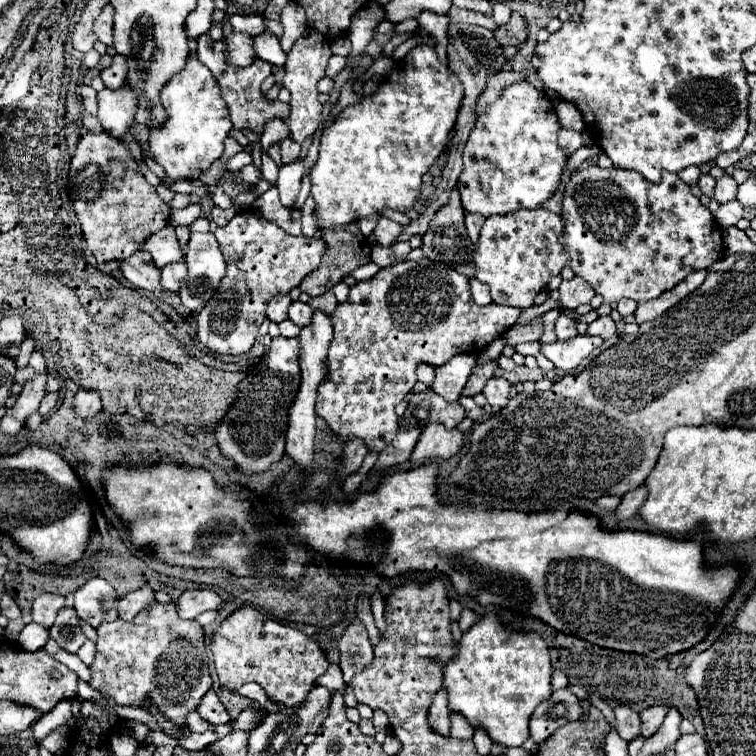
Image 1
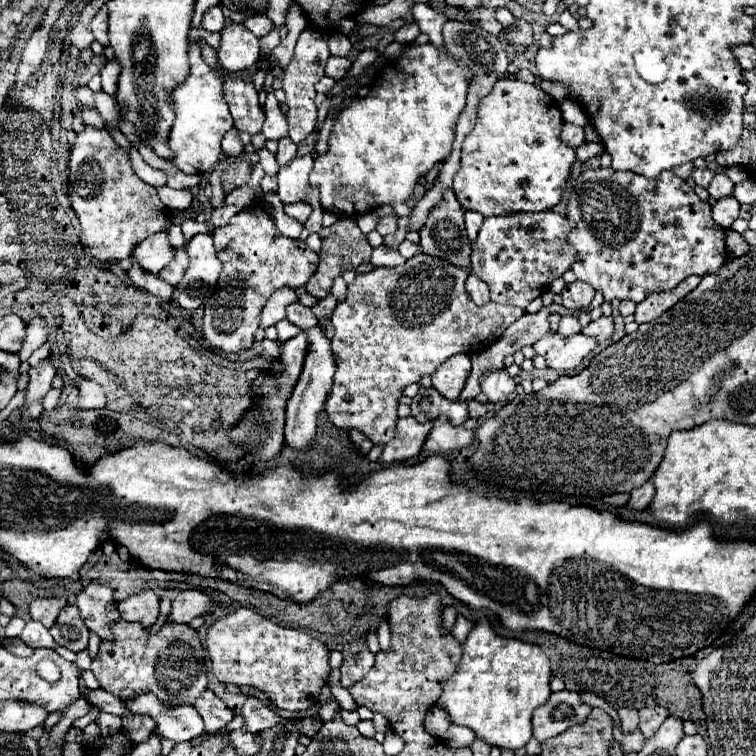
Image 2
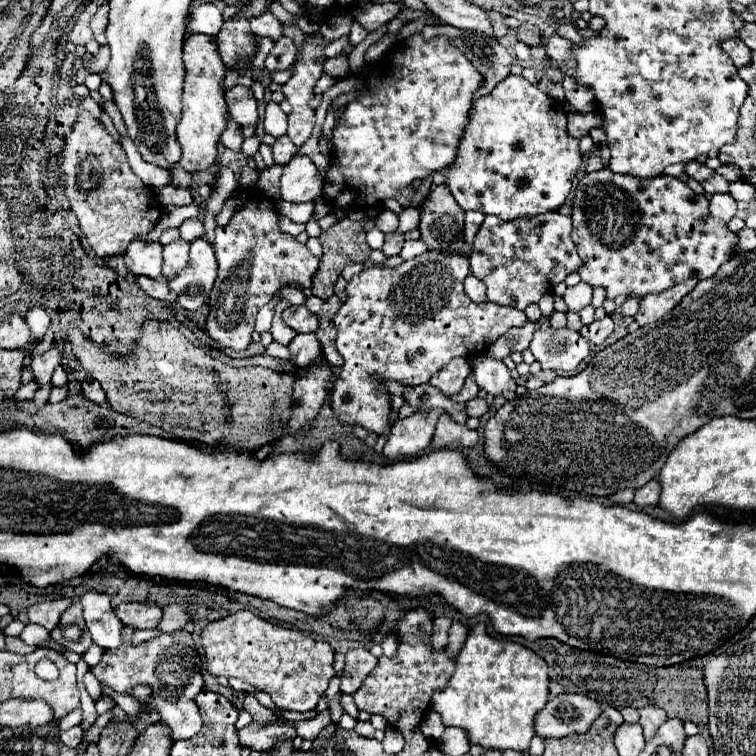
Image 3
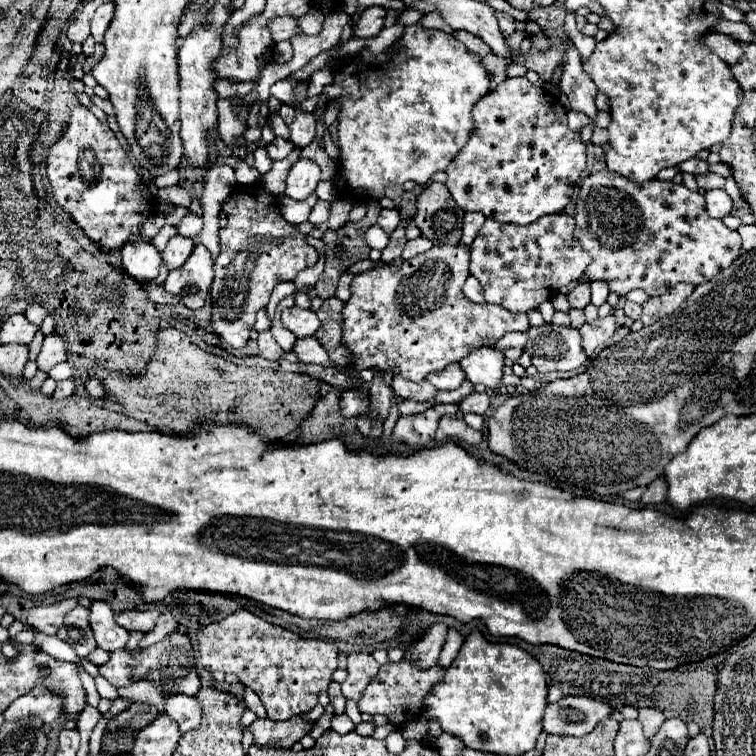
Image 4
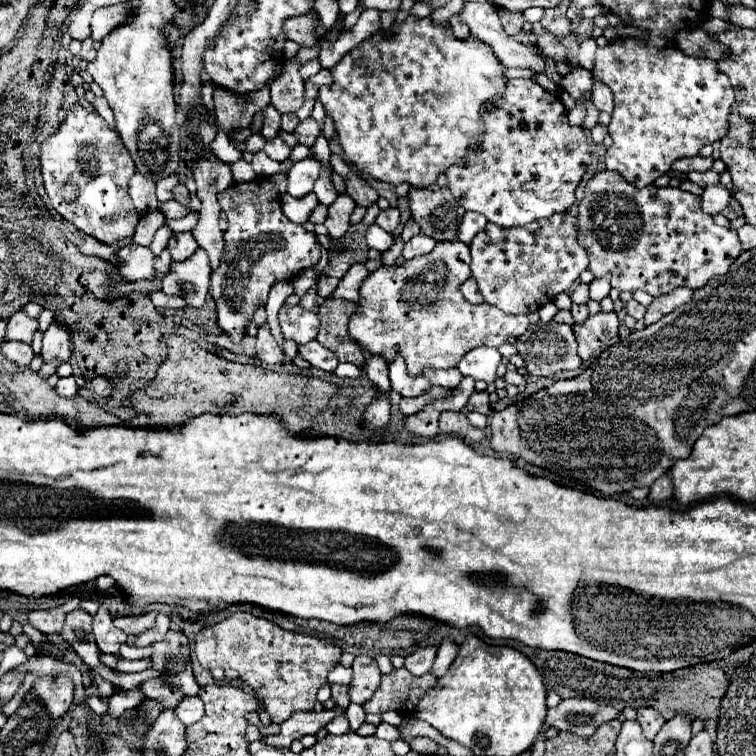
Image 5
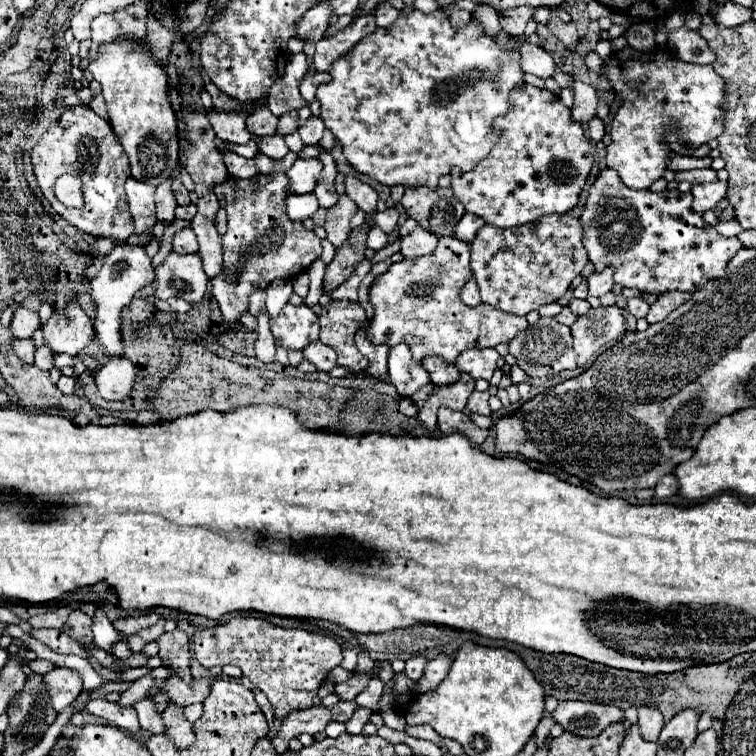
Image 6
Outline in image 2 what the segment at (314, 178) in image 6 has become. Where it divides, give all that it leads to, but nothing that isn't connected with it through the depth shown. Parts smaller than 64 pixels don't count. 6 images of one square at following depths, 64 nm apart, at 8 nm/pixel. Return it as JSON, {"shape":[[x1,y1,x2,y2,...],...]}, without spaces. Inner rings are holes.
{"shape":[[310,154,296,156,290,164,282,166,278,172,278,198,284,204,290,202,306,202,313,204,313,217,304,226,312,233,322,229,323,209,318,196,318,188,314,188,308,180,314,166,314,158]]}

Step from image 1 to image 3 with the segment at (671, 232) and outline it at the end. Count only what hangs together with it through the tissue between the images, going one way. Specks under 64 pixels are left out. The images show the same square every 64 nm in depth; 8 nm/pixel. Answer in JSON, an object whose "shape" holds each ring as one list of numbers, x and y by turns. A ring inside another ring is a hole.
{"shape":[[608,168,588,172,578,182,572,202,572,220,572,240,578,246,580,258,584,260,578,274,590,286,606,288,608,298,628,294,660,294,688,278,712,278,718,268,734,256,732,248,738,244,738,236,730,232,722,220,710,216,708,198,692,192,684,182,672,176,638,180,630,178,628,174,614,174]]}

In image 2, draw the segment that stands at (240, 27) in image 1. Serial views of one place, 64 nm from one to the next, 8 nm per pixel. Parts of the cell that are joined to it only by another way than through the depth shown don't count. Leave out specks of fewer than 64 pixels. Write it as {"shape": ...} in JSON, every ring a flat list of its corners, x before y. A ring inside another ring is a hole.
{"shape":[[258,14,258,16,252,16,248,20,244,20,244,26,254,34,254,36,266,36,270,30,274,30,274,24,272,20,266,16,266,14]]}

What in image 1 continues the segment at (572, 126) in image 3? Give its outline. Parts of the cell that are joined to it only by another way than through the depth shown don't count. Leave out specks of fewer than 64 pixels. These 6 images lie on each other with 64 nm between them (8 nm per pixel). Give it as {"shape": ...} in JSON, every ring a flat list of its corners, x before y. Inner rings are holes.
{"shape":[[560,130,558,144,562,146,562,150,566,150,566,154,572,156,582,146,582,134,576,130]]}

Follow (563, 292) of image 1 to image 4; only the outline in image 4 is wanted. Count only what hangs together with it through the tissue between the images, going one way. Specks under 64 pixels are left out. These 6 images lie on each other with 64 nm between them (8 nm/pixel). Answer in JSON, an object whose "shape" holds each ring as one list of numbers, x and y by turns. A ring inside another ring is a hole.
{"shape":[[580,282,570,294,568,294,568,302,572,308,586,308,590,304,590,284,588,282]]}

